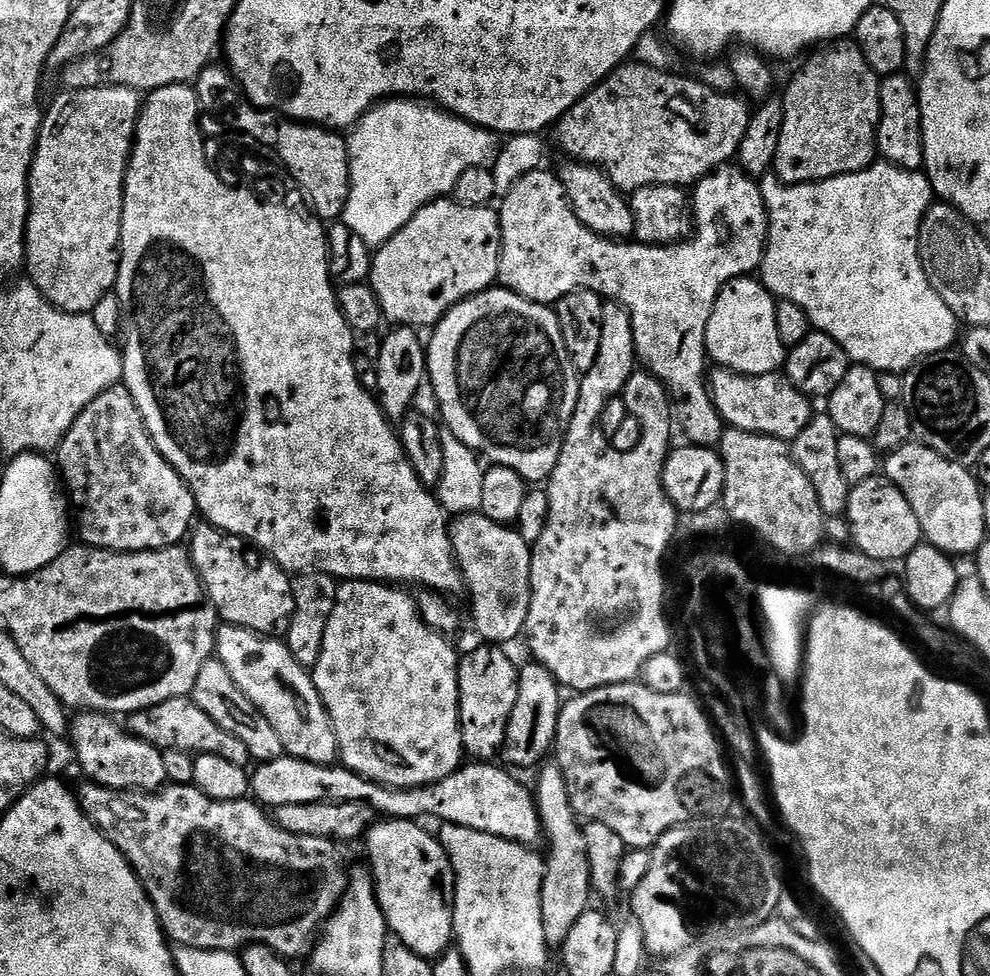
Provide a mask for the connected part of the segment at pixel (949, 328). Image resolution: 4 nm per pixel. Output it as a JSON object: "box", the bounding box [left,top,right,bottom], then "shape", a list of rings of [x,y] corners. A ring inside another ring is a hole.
{"box":[759,162,958,374],"shape":[[[874,162],[868,168],[863,168],[861,172],[851,172],[839,177],[839,184],[840,188],[817,186],[816,184],[790,184],[785,186],[781,184],[780,179],[775,174],[769,174],[759,181],[762,198],[766,202],[766,210],[768,211],[768,244],[764,248],[764,261],[760,263],[759,275],[762,277],[764,287],[773,296],[794,302],[794,306],[798,306],[808,315],[808,323],[815,331],[824,332],[830,338],[834,338],[834,342],[838,342],[838,346],[842,346],[842,350],[846,350],[852,364],[864,364],[868,368],[874,369],[878,374],[881,372],[903,374],[913,364],[923,360],[924,357],[949,351],[958,340],[958,332],[956,336],[956,327],[958,327],[956,315],[950,310],[950,306],[946,306],[946,302],[942,302],[942,298],[926,278],[926,270],[922,266],[922,258],[920,257],[922,218],[934,203],[932,184],[923,171],[904,172],[892,164],[883,162]]]}

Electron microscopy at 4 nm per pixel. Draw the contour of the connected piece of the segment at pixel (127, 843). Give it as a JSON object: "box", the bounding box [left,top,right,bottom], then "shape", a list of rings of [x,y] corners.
{"box":[78,782,349,958],"shape":[[[95,782],[84,783],[88,784],[78,788],[81,810],[90,818],[92,825],[126,857],[128,865],[136,871],[136,876],[140,879],[145,894],[150,898],[154,910],[158,914],[160,927],[164,929],[164,935],[173,945],[185,944],[191,948],[201,948],[202,950],[239,953],[249,944],[265,944],[281,958],[307,957],[318,939],[318,933],[323,929],[329,916],[336,911],[336,905],[344,897],[344,890],[348,887],[349,873],[346,868],[344,872],[344,860],[340,857],[339,850],[336,849],[339,848],[337,841],[327,840],[324,837],[303,836],[283,829],[255,799],[245,798],[222,802],[202,794],[202,790],[198,790],[192,784],[168,784],[154,792],[138,792],[107,788]]]}

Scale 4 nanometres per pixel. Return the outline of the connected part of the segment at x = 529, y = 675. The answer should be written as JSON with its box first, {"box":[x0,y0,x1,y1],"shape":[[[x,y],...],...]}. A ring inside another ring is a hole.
{"box":[502,662,562,769],"shape":[[[529,662],[520,668],[520,693],[514,706],[514,714],[508,723],[502,753],[503,759],[506,758],[513,764],[513,769],[535,769],[549,759],[556,742],[558,718],[562,707],[560,692],[562,693],[562,685],[556,681],[554,674],[550,674],[550,670],[546,670],[546,666]]]}

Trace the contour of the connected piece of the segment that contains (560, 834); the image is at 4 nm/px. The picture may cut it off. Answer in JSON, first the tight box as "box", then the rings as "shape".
{"box":[534,762,593,949],"shape":[[[548,762],[539,769],[540,777],[534,785],[534,795],[537,810],[540,812],[540,820],[543,826],[543,835],[546,837],[549,848],[546,851],[544,861],[544,877],[542,878],[542,930],[546,934],[546,942],[549,949],[559,949],[566,942],[566,934],[582,918],[582,914],[589,911],[588,899],[593,899],[592,871],[588,861],[588,843],[584,837],[584,829],[578,819],[576,811],[572,809],[572,799],[566,786],[566,778],[562,774],[559,764]]]}

